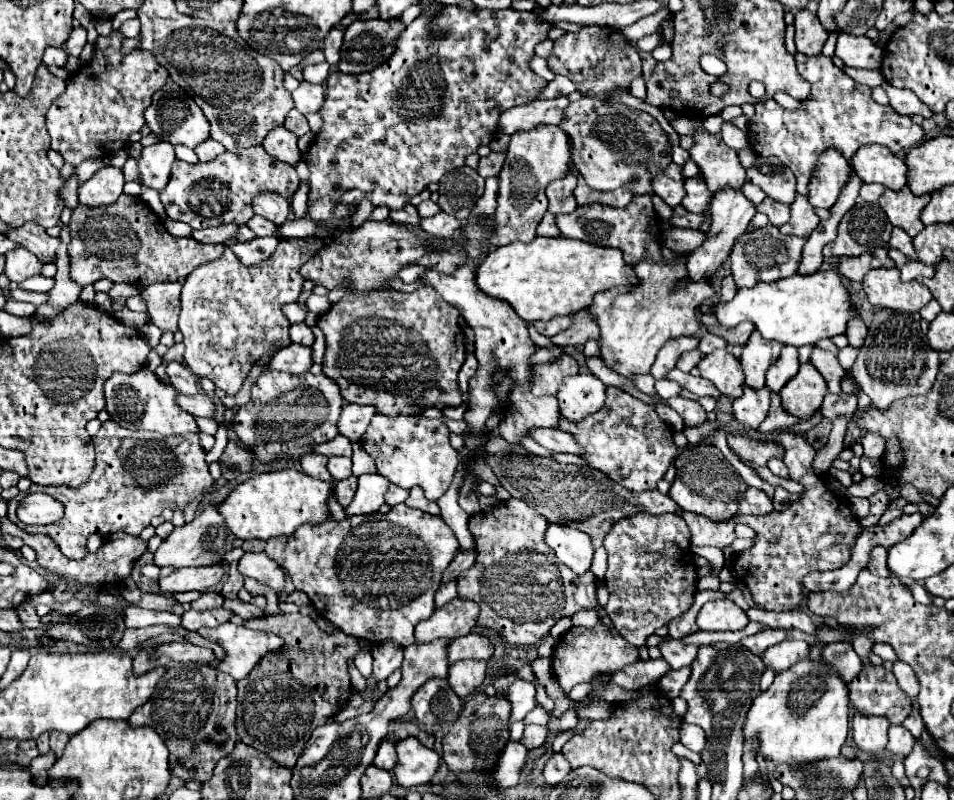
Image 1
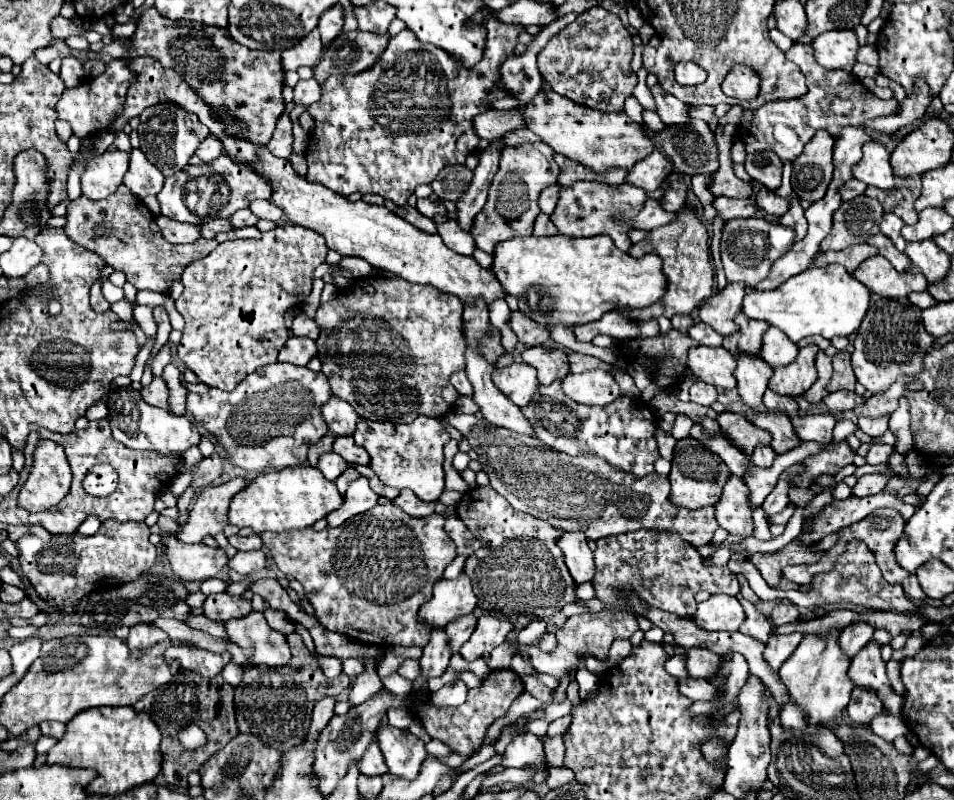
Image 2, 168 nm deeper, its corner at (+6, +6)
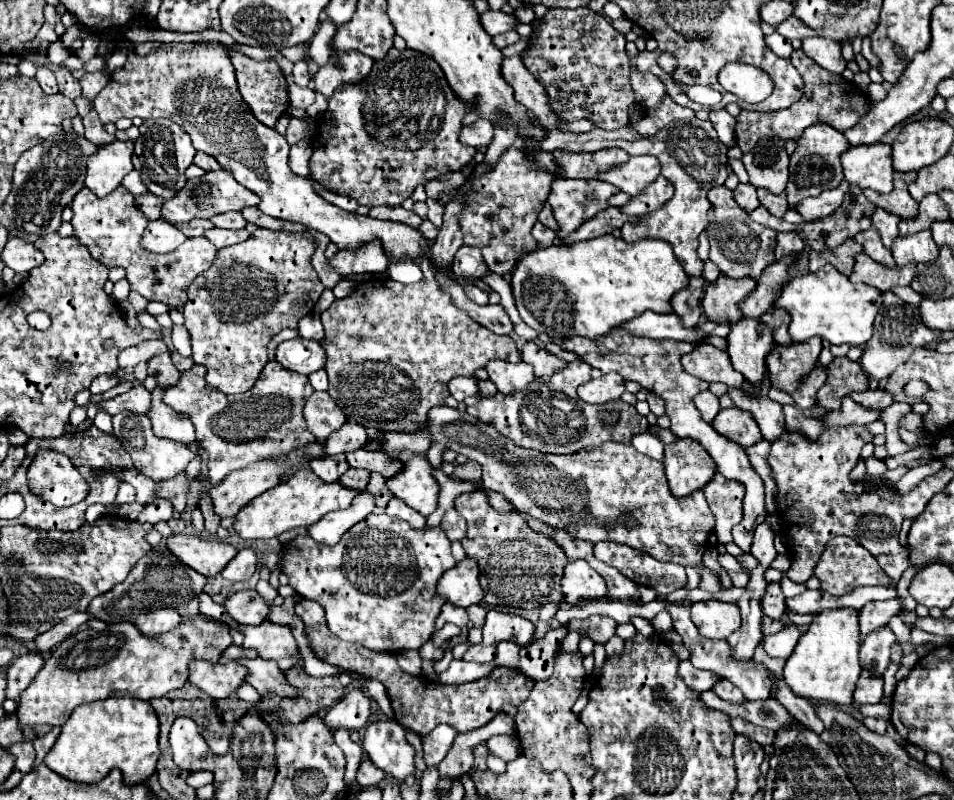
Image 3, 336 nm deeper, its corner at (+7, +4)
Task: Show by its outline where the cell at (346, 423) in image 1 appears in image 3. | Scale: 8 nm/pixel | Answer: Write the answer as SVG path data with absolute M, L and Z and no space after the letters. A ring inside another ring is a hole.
M314 391L304 407L304 419L308 423L308 429L320 439L326 441L336 429L340 429L346 423L344 411L332 401L332 397L326 391Z

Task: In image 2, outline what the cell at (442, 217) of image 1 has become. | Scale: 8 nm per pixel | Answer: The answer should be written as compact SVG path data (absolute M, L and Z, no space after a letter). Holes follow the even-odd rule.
M455 219L445 221L445 223L437 223L437 233L443 237L443 241L449 245L449 249L453 249L455 253L461 255L473 255L475 251L475 241L471 237L469 231L463 231L459 227L459 223Z

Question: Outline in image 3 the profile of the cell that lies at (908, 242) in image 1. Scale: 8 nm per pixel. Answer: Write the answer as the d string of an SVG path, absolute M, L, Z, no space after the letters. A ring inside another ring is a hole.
M876 209L874 215L872 215L872 225L880 231L880 237L882 237L882 243L890 249L894 239L898 237L898 223L900 223L900 217L896 217L894 213L888 213L884 209Z

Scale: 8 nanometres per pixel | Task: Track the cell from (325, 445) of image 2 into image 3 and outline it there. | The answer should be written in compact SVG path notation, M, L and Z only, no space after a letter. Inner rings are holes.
M346 423L342 429L332 433L328 441L324 441L324 455L336 455L346 451L356 451L368 441L368 433L362 425Z

